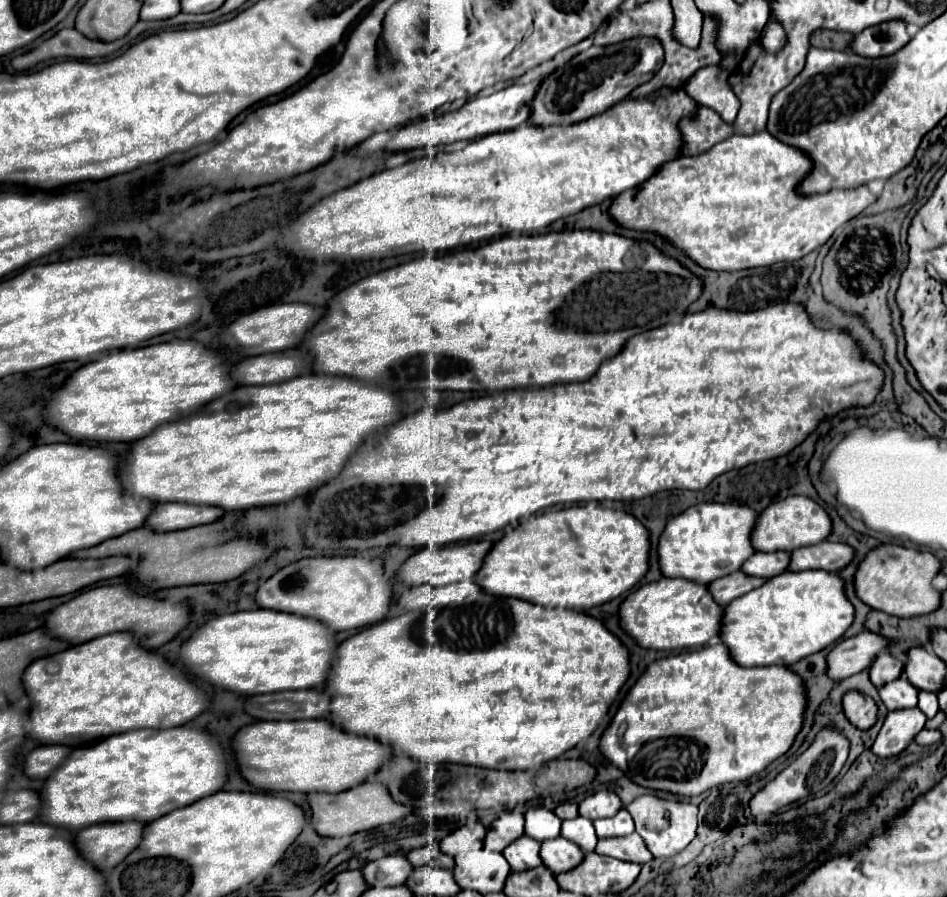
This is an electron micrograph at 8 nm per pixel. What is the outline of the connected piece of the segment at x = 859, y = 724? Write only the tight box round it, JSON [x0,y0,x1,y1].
[844,690,878,730]

